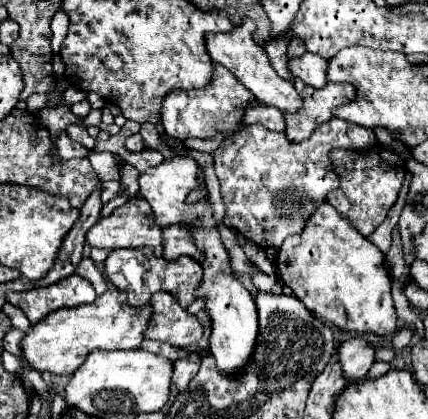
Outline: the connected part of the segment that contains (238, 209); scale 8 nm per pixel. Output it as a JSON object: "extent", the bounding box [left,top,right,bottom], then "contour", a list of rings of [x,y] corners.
{"extent":[213,118,375,248],"contour":[[[339,118],[323,122],[309,140],[299,144],[289,142],[283,132],[271,132],[259,124],[243,126],[241,132],[227,136],[223,146],[213,154],[225,204],[223,224],[235,228],[259,248],[279,248],[287,236],[303,230],[307,218],[315,210],[313,204],[325,202],[327,194],[339,186],[329,152],[337,146],[367,150],[371,144],[375,144],[373,130]]]}

